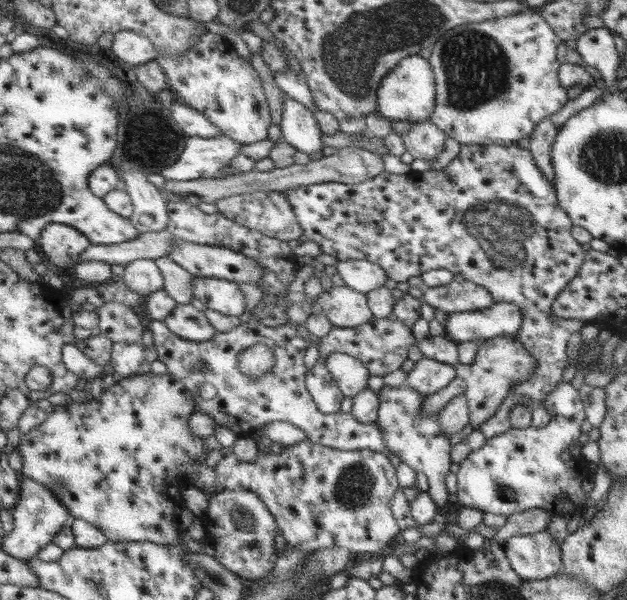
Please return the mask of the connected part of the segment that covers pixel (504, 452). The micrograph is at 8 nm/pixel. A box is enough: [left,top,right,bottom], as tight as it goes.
[457,381,589,516]

